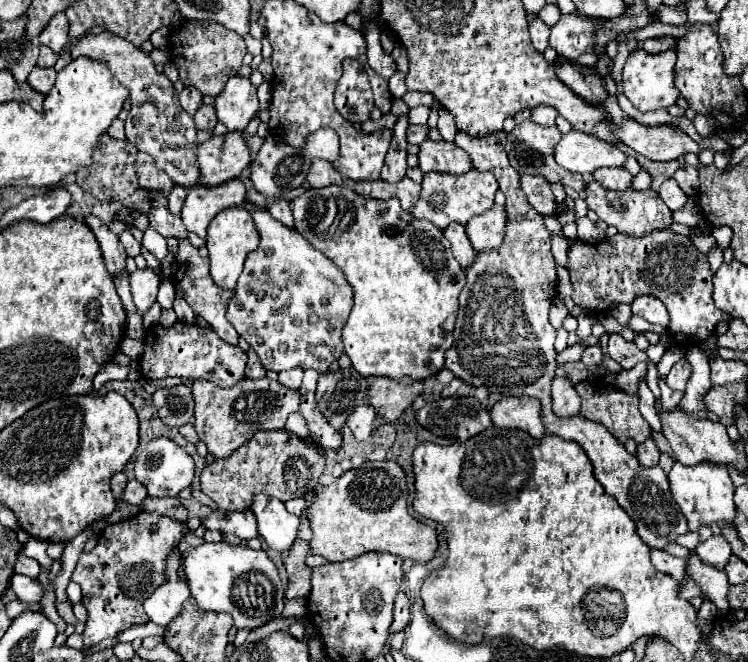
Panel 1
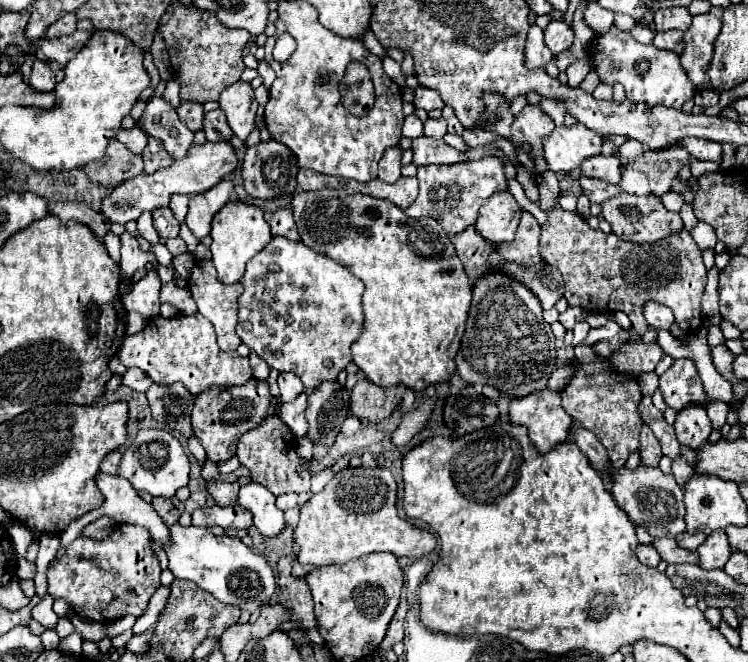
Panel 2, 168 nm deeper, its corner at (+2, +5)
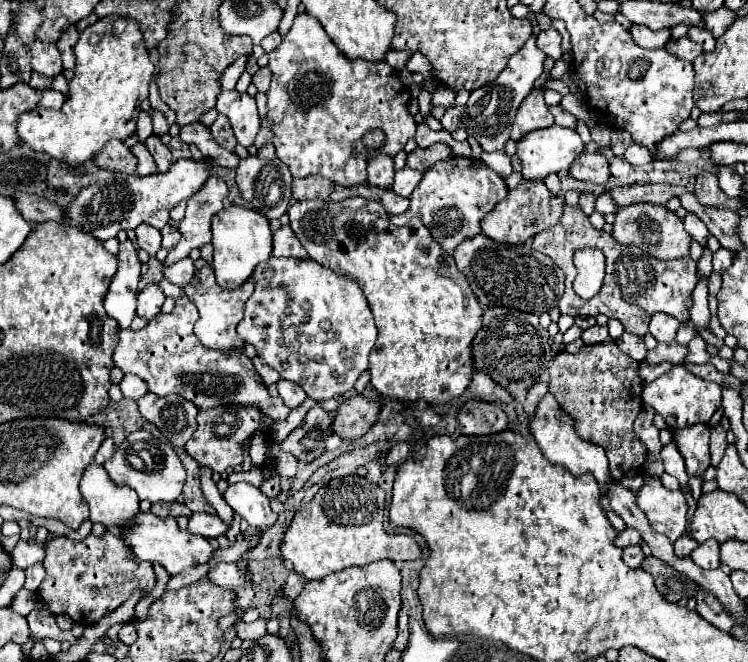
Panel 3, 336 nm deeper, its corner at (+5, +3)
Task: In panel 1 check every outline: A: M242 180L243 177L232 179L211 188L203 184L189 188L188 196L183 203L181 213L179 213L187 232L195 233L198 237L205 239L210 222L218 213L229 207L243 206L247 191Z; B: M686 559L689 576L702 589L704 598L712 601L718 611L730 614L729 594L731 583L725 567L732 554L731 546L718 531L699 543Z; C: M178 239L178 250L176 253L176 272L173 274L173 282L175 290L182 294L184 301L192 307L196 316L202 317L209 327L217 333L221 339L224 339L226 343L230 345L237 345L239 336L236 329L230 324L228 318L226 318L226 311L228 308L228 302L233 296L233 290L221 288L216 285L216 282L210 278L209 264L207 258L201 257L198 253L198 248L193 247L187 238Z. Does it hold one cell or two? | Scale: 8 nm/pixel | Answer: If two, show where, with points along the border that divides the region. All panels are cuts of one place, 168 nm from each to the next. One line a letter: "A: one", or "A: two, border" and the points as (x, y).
A: one
B: two, border (693, 553), (704, 562), (724, 570)
C: one

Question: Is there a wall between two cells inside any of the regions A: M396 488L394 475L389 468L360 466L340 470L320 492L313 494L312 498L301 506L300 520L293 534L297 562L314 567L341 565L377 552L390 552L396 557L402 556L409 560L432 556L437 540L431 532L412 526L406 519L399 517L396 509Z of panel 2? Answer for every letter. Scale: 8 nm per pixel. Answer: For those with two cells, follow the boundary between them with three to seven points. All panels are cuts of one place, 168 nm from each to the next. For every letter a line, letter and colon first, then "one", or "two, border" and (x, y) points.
A: one

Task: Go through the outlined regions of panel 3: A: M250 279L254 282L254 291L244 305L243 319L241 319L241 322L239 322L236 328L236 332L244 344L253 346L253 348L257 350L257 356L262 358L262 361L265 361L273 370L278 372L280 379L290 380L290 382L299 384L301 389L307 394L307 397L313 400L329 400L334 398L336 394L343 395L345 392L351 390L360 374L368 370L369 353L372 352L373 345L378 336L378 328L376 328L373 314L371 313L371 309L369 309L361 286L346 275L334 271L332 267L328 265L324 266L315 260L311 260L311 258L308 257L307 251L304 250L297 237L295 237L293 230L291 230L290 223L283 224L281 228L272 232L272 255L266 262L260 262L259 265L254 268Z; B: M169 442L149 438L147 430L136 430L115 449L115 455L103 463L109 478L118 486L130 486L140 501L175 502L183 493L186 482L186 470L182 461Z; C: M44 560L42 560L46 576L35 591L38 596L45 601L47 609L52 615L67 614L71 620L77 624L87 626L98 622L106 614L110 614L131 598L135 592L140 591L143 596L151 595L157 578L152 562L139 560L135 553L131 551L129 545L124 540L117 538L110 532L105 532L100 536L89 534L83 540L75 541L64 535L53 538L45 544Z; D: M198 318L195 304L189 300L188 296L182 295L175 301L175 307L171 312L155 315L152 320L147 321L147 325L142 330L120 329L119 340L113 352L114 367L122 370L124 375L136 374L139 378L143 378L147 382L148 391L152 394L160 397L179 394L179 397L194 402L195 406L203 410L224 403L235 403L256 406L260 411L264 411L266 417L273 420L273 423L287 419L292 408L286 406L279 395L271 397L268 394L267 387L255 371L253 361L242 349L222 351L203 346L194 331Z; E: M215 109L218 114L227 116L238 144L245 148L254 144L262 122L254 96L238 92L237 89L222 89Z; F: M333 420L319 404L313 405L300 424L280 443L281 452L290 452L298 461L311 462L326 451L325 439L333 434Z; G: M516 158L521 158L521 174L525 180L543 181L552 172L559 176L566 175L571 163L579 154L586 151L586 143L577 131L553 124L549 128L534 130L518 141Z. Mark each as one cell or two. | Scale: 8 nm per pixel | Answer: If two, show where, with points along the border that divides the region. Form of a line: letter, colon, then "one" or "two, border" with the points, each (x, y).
A: two, border (272, 255), (290, 256), (308, 257)
B: one
C: one
D: one
E: one
F: one
G: one

